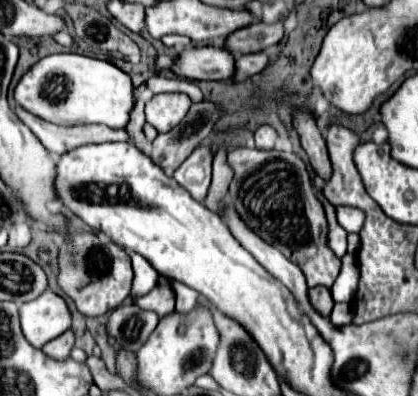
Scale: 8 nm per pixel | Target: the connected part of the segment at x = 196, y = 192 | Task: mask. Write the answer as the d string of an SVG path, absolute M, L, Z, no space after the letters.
M198 146L174 172L174 180L186 188L194 200L202 202L212 178L212 154L210 148Z

